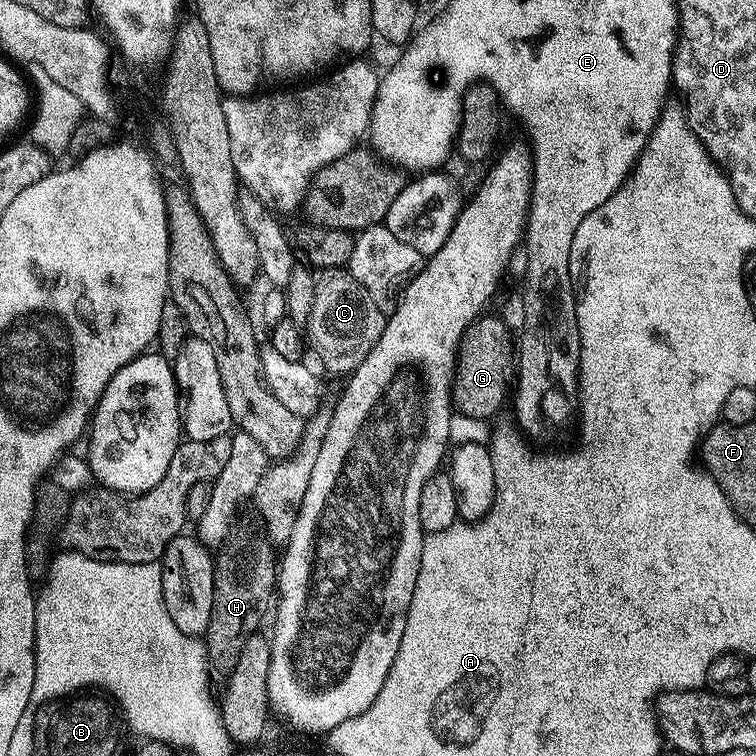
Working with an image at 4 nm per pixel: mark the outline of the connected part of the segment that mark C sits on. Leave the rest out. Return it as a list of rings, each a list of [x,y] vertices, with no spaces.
[[[328,274],[316,286],[313,309],[310,310],[306,323],[306,336],[316,347],[320,360],[332,372],[351,374],[356,367],[374,350],[378,338],[382,338],[382,330],[386,323],[385,313],[370,298],[370,294],[362,288],[350,274]]]

